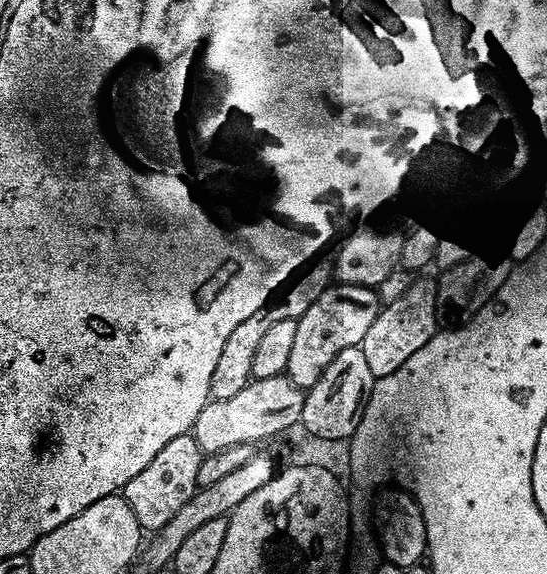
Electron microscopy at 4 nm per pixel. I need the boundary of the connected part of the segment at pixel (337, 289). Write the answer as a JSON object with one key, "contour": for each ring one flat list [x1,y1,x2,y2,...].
{"contour":[[332,284,319,299,297,320,297,336,289,351,286,376,304,391,313,388,317,379,341,355,341,351,362,346,373,319,377,319,381,308,379,294,370,285]]}

